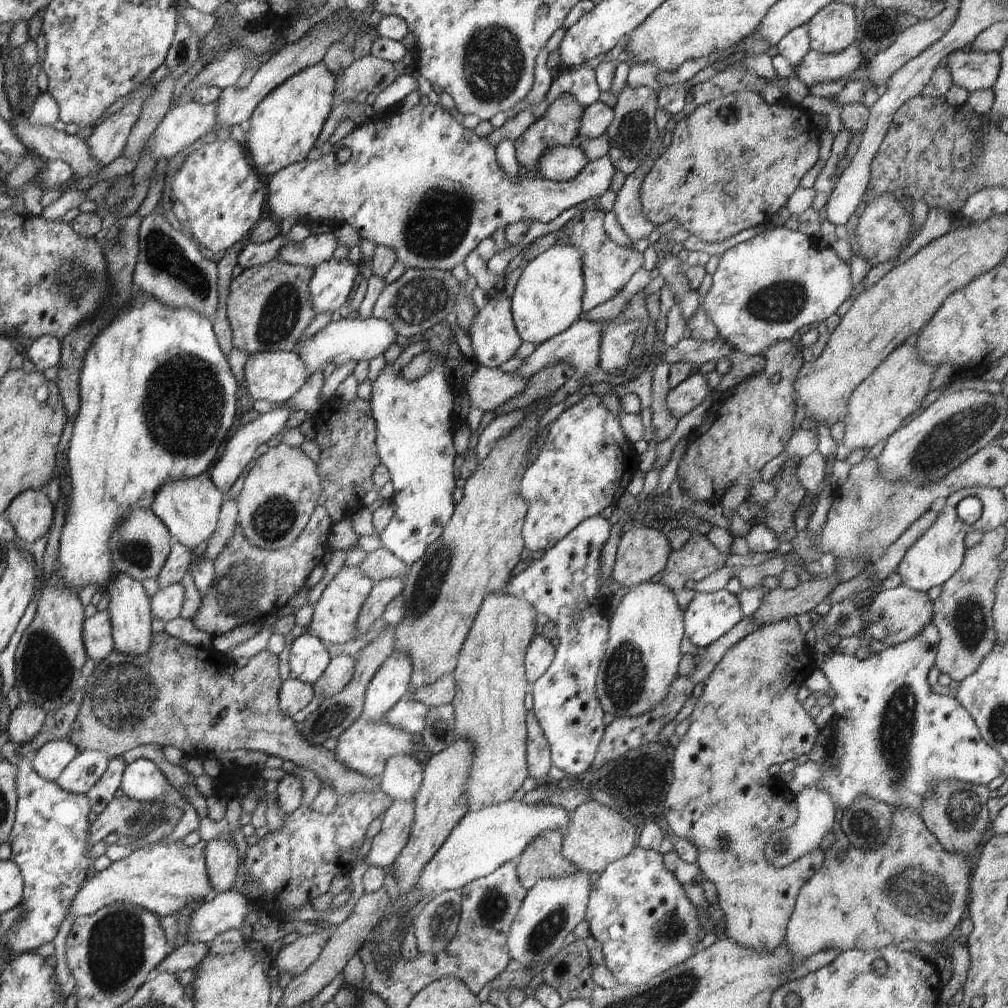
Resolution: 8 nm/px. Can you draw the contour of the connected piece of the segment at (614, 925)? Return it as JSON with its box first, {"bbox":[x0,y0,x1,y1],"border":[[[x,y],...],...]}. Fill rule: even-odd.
{"bbox":[585,846,702,986],"border":[[[639,846],[632,848],[630,854],[627,854],[625,857],[620,858],[620,860],[615,860],[612,864],[606,866],[606,870],[600,873],[600,878],[592,885],[592,890],[590,890],[590,896],[588,899],[588,906],[585,912],[585,919],[588,921],[589,929],[591,935],[602,944],[603,950],[603,964],[606,965],[606,968],[614,974],[616,982],[618,985],[622,986],[642,986],[646,982],[650,982],[652,978],[660,976],[662,972],[686,962],[690,956],[694,954],[694,950],[701,949],[700,942],[702,939],[701,926],[698,924],[698,914],[696,914],[697,908],[688,900],[686,896],[686,890],[684,886],[678,880],[674,878],[674,874],[669,870],[666,870],[664,866],[664,859],[659,852],[652,852],[652,850],[642,850]]]}

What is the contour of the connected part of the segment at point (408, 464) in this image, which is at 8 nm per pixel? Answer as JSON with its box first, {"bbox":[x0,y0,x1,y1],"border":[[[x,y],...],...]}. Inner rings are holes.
{"bbox":[371,356,462,564],"border":[[[436,356],[430,362],[428,374],[424,374],[418,380],[408,382],[400,376],[402,368],[392,368],[393,363],[381,367],[382,372],[372,382],[371,404],[372,418],[376,423],[376,446],[380,456],[380,462],[388,468],[394,487],[393,500],[396,504],[394,516],[390,524],[386,526],[380,535],[382,547],[398,556],[404,564],[414,564],[424,556],[424,552],[430,548],[442,536],[448,521],[455,510],[452,501],[452,493],[456,488],[454,479],[454,460],[457,453],[454,449],[454,434],[462,424],[458,415],[454,412],[454,398],[452,388],[448,384],[447,374],[444,370],[444,362]]]}

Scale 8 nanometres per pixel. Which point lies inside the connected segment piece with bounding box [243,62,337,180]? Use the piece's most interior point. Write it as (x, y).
(283, 128)

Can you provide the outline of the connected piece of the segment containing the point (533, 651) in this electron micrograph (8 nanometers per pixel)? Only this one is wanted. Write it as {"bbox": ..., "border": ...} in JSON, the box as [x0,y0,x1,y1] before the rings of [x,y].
{"bbox":[524,633,555,684],"border":[[[542,633],[535,635],[526,650],[524,668],[528,684],[535,683],[550,665],[555,657],[555,649]]]}

